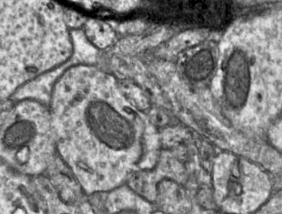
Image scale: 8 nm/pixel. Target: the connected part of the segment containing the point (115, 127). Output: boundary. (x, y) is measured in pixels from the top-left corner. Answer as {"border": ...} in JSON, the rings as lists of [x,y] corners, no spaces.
{"border":[[[96,65],[70,67],[54,84],[49,110],[57,153],[70,167],[86,196],[95,192],[108,193],[125,185],[133,173],[156,166],[162,149],[159,129],[150,122],[146,112],[140,111],[124,96],[117,78],[108,70]]]}

